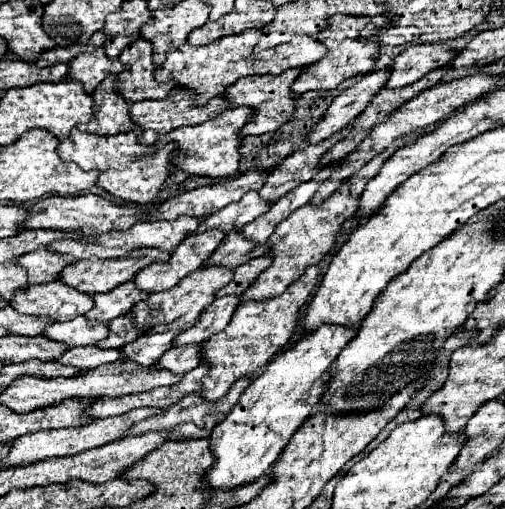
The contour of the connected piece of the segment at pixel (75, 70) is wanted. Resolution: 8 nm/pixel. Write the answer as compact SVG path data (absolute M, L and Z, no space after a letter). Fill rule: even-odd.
M97 48L93 52L85 52L73 58L73 62L69 62L67 78L75 78L83 84L85 92L91 94L97 88L97 84L103 82L109 74L119 74L123 70L125 66L119 60L109 60L105 56L105 50Z

